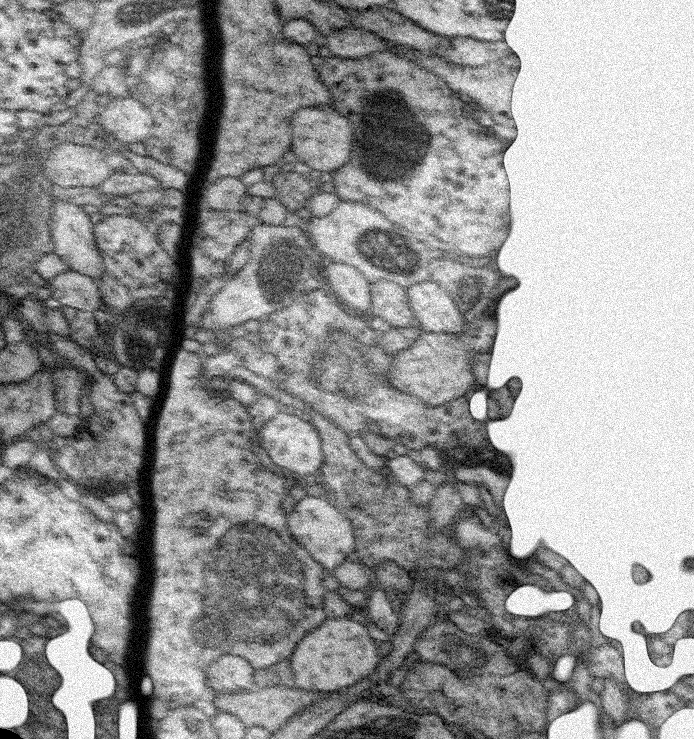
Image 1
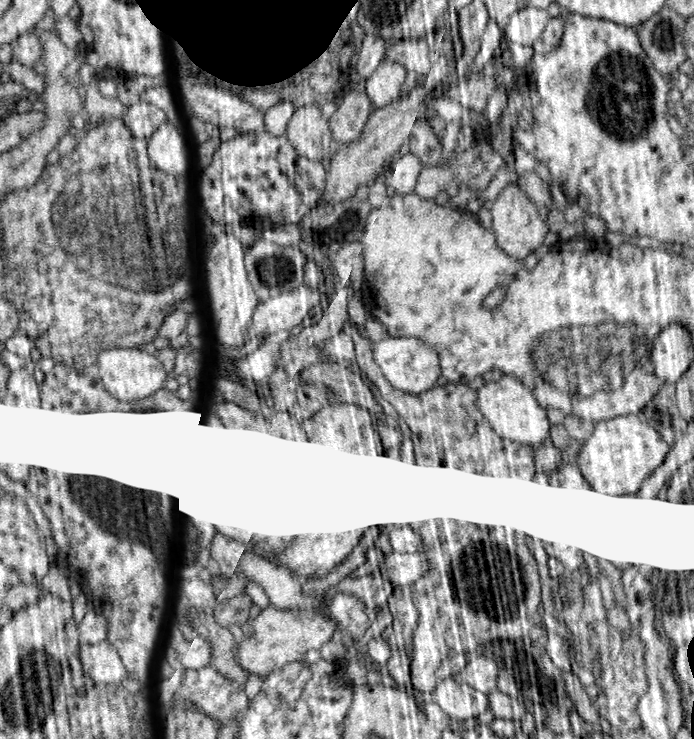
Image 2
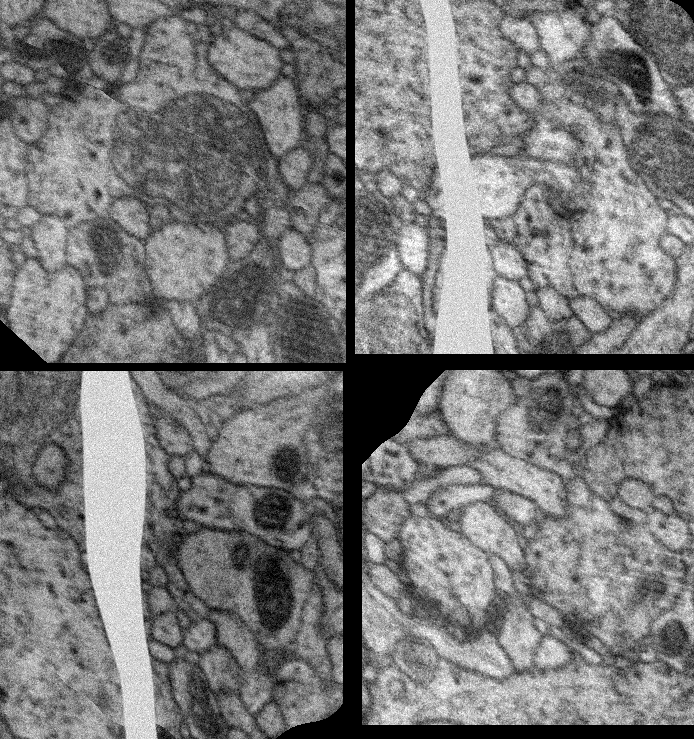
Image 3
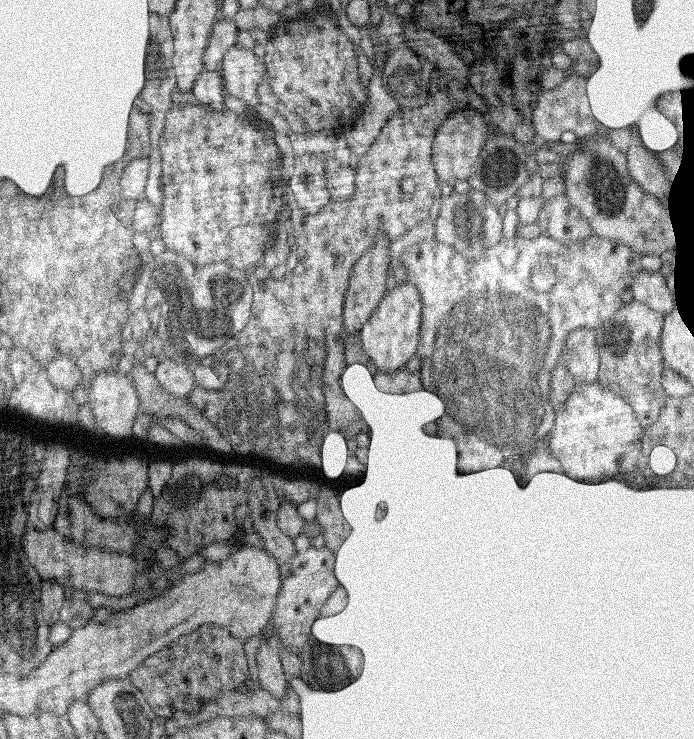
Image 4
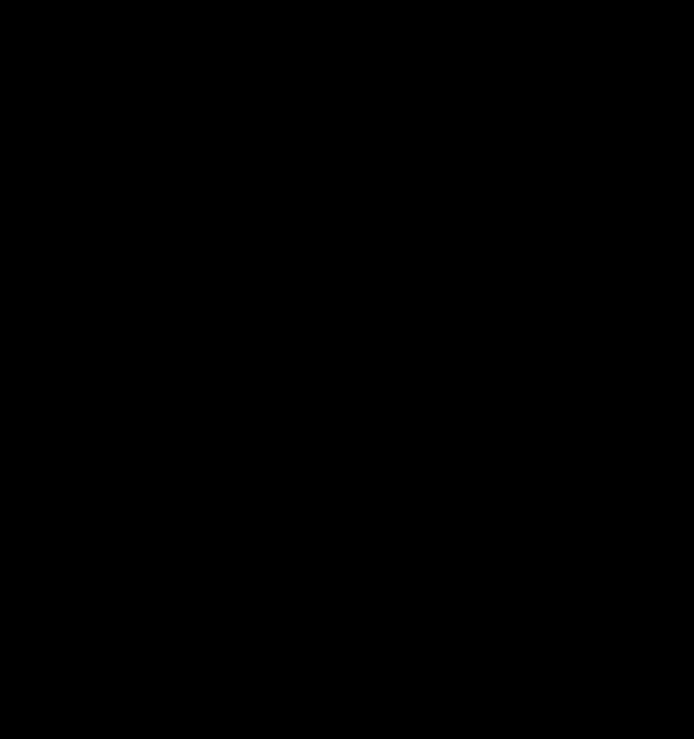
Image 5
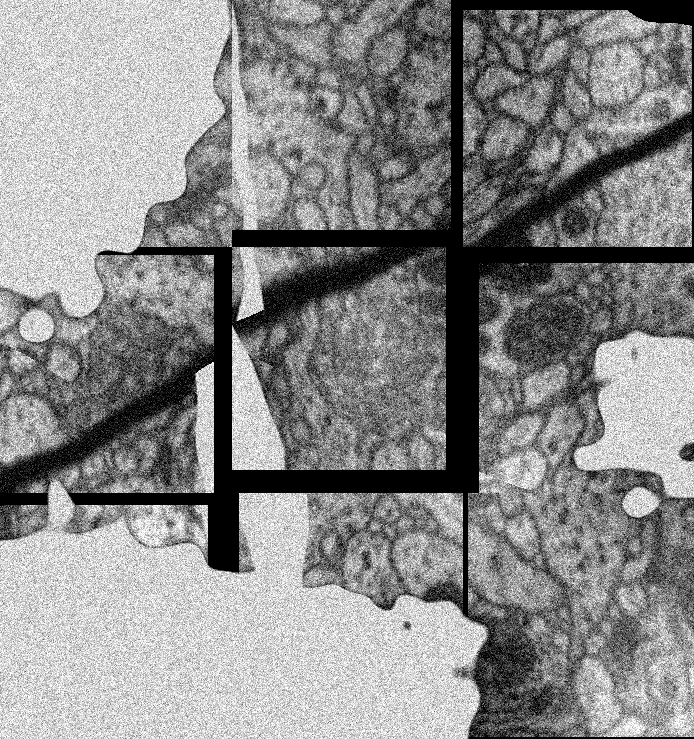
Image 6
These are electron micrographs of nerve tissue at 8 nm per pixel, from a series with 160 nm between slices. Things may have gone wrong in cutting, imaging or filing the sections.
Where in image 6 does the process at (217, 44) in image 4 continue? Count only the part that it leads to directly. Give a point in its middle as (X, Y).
(493, 80)

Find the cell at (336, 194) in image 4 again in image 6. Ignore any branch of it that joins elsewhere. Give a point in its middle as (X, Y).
(431, 174)

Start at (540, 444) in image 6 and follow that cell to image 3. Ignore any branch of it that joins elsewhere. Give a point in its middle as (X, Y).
(506, 259)

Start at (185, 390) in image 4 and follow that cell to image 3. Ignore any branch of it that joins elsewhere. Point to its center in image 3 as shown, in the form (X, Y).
(414, 242)

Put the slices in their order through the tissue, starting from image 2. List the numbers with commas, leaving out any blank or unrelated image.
2, 1, 6, 3, 4

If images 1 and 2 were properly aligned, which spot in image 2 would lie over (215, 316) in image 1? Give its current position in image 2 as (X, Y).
(282, 313)

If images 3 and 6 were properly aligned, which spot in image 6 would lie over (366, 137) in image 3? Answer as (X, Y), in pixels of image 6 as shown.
(644, 277)

